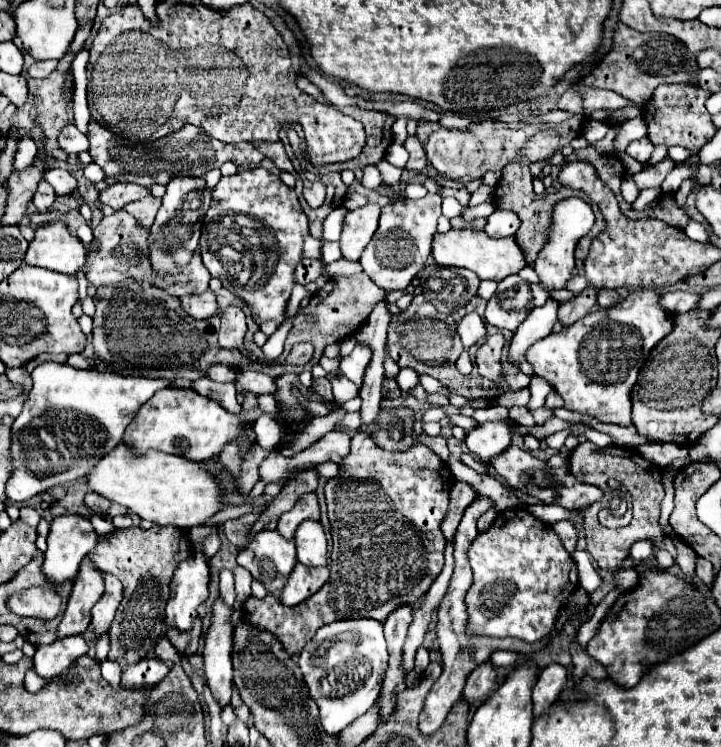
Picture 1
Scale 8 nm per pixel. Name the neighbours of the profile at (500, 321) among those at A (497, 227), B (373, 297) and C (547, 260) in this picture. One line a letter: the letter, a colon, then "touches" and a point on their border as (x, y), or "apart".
A: apart
B: apart
C: touches (544, 287)

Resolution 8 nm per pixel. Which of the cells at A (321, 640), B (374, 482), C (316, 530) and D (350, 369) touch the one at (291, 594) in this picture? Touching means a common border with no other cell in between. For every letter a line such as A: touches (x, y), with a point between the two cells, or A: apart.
A: apart
B: touches (310, 596)
C: touches (311, 566)
D: apart

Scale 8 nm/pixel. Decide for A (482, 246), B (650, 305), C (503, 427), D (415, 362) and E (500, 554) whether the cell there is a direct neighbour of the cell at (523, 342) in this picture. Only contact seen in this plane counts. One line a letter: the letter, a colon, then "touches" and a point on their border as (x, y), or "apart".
A: apart
B: touches (538, 340)
C: apart
D: touches (509, 354)
E: apart

